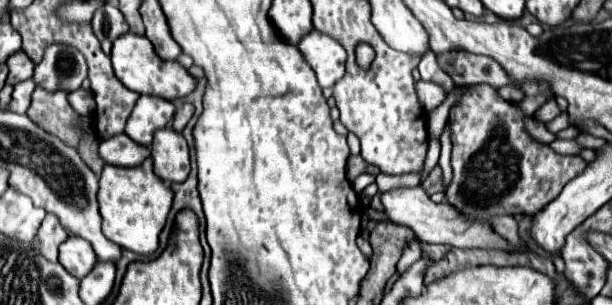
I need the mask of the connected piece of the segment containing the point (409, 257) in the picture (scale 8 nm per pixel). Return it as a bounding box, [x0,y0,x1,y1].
[397,238,421,274]

